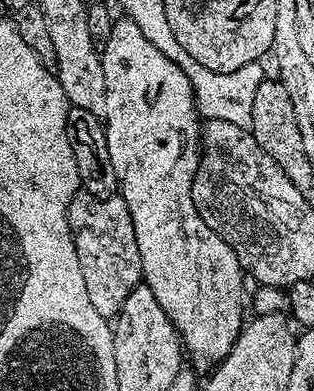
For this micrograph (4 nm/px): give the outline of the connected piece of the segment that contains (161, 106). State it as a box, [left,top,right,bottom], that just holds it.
[99,16,243,371]

